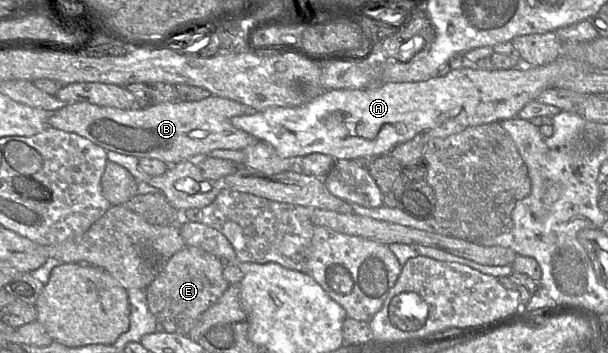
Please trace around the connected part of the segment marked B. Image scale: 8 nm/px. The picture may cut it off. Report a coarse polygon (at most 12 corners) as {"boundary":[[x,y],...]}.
{"boundary":[[211,95],[123,110],[78,102],[48,126],[168,165],[259,140]]}

